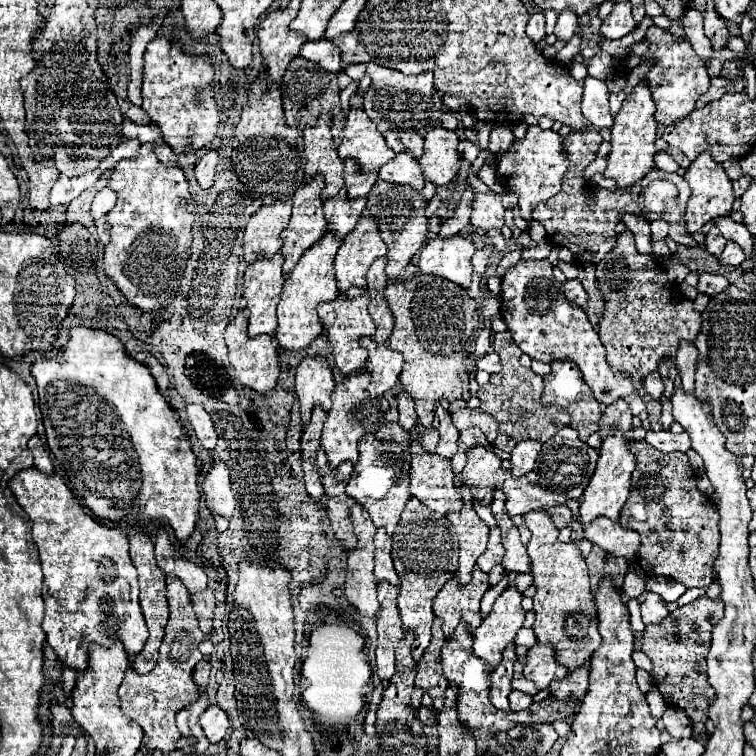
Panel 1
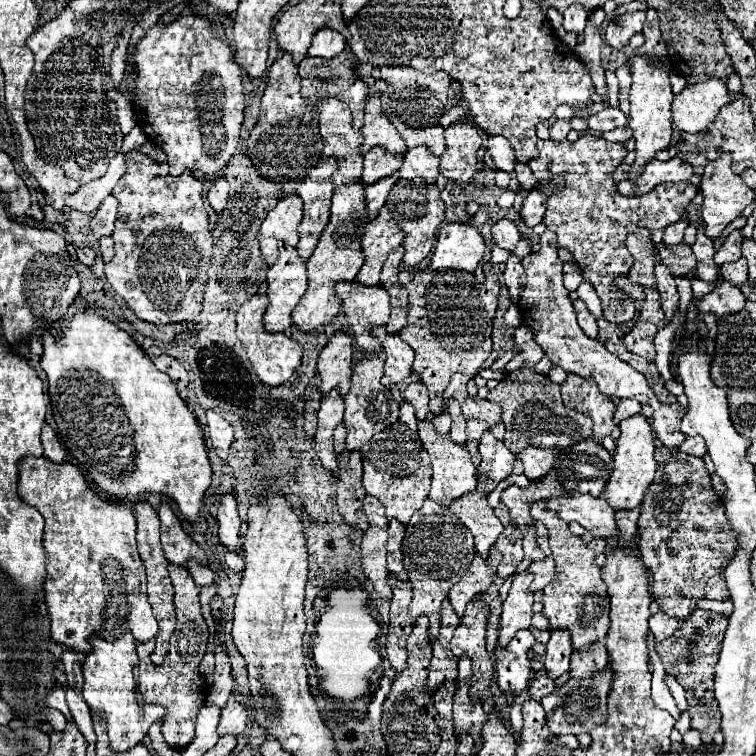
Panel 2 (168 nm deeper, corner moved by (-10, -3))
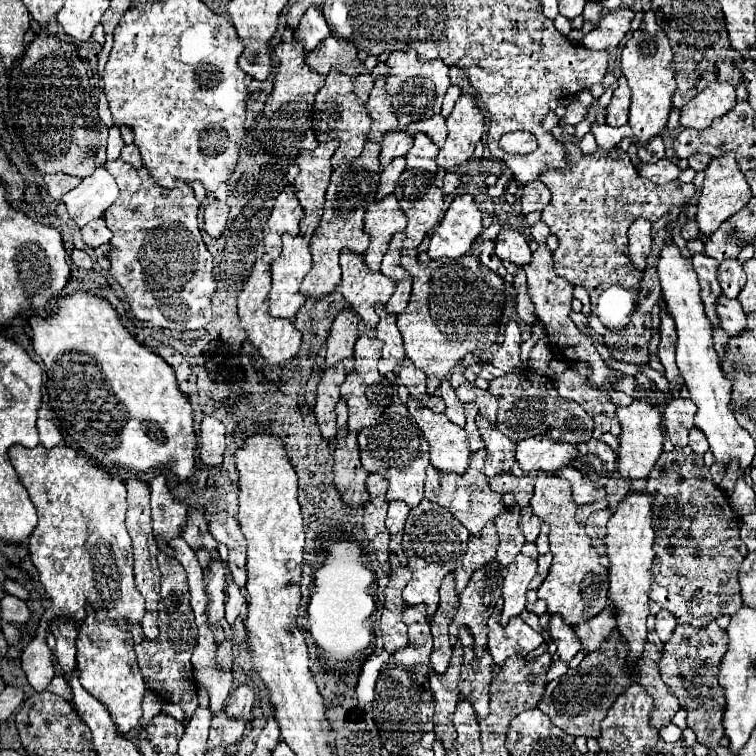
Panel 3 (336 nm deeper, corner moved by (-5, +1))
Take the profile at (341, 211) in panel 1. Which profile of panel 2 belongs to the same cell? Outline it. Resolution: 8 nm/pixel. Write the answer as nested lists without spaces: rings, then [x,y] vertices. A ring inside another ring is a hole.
[[[398,173],[382,177],[380,181],[376,181],[374,185],[366,187],[366,205],[368,205],[368,219],[374,219],[378,215],[378,211],[382,209],[382,205],[386,203],[386,197],[392,189],[392,185],[400,179]]]

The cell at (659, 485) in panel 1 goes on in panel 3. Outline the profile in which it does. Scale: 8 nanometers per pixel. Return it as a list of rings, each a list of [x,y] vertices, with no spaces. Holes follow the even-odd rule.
[[[689,447],[663,451],[647,477],[643,493],[653,497],[651,521],[655,531],[655,559],[651,567],[653,583],[649,599],[655,601],[661,609],[671,611],[677,623],[689,623],[693,627],[705,627],[719,615],[737,613],[743,605],[737,575],[741,561],[747,555],[747,545],[739,537],[739,517],[729,507],[727,495],[713,485],[703,457],[695,455]]]

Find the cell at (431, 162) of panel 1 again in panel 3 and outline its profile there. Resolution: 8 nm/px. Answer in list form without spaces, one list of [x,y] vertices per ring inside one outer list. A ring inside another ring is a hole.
[[[459,97],[453,113],[447,119],[447,129],[449,133],[443,149],[437,155],[437,165],[445,171],[453,171],[473,157],[473,149],[485,131],[483,115],[471,97]]]

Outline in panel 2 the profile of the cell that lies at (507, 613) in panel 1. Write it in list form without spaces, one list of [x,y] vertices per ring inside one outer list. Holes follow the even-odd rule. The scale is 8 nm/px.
[[[528,571],[514,573],[512,577],[512,589],[502,605],[502,617],[498,627],[498,643],[502,647],[506,647],[506,643],[516,635],[516,631],[530,627],[534,605],[534,593],[530,591],[532,579],[534,575]]]

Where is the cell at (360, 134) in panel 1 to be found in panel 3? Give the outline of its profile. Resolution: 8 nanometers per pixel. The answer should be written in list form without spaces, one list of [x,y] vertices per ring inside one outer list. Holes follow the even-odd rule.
[[[385,77],[375,79],[375,87],[373,87],[365,107],[367,107],[367,111],[369,111],[371,119],[373,119],[371,131],[367,135],[369,141],[381,143],[381,139],[383,139],[383,135],[387,131],[397,131],[399,129],[395,113],[391,111],[391,99],[389,99],[389,95],[385,91]]]

